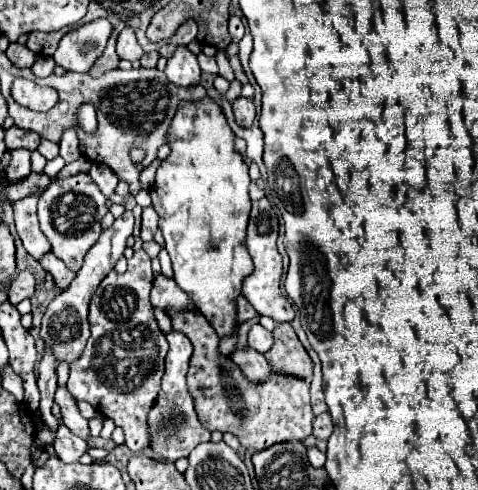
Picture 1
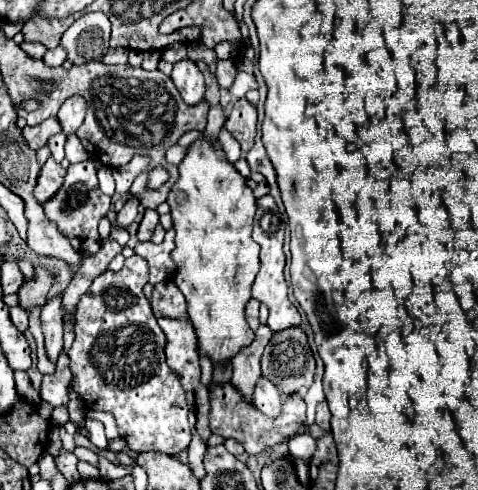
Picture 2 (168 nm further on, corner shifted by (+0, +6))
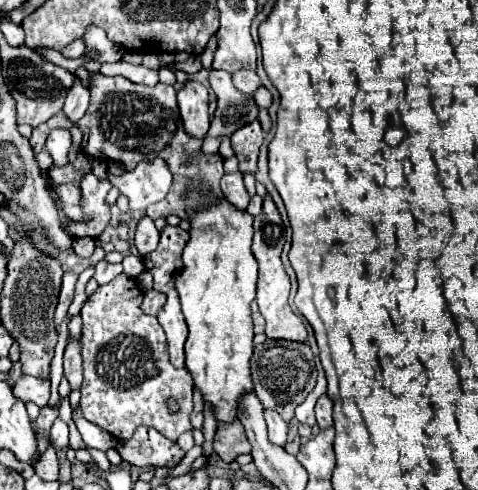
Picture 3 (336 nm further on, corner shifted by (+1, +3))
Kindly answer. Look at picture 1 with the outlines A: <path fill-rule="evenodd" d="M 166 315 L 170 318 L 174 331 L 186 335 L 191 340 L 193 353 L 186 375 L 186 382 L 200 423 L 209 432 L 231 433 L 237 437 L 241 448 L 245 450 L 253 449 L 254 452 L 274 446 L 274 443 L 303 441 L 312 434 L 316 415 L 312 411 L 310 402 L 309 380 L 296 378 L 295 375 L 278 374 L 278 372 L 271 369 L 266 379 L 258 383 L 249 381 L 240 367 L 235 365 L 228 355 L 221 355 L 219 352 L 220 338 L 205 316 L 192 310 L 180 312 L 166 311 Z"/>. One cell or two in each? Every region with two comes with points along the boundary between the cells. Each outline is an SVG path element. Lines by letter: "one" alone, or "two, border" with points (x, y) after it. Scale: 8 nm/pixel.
A: one

